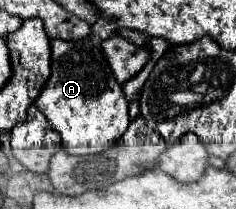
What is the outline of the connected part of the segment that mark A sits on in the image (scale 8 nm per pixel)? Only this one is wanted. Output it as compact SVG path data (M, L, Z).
M100 39L52 41L52 75L36 99L36 107L46 115L70 155L94 155L112 147L128 129L128 101L122 87L110 75L110 67L100 51Z

